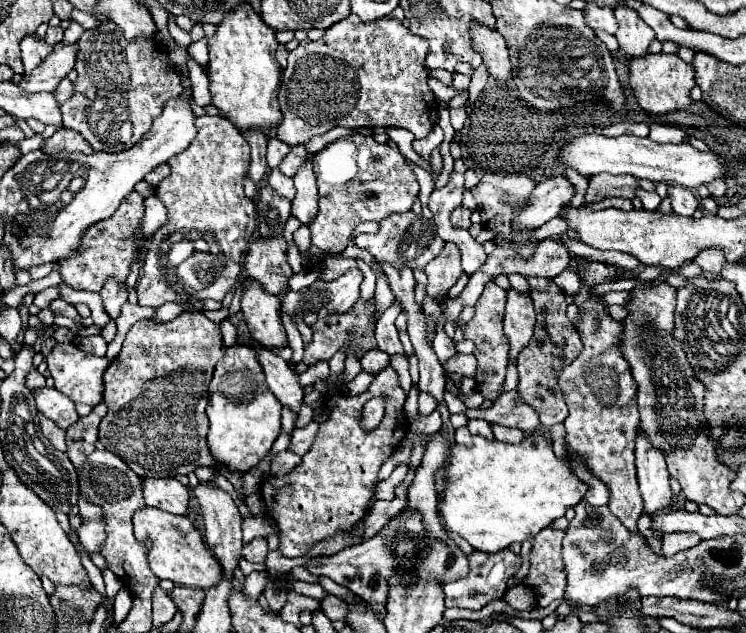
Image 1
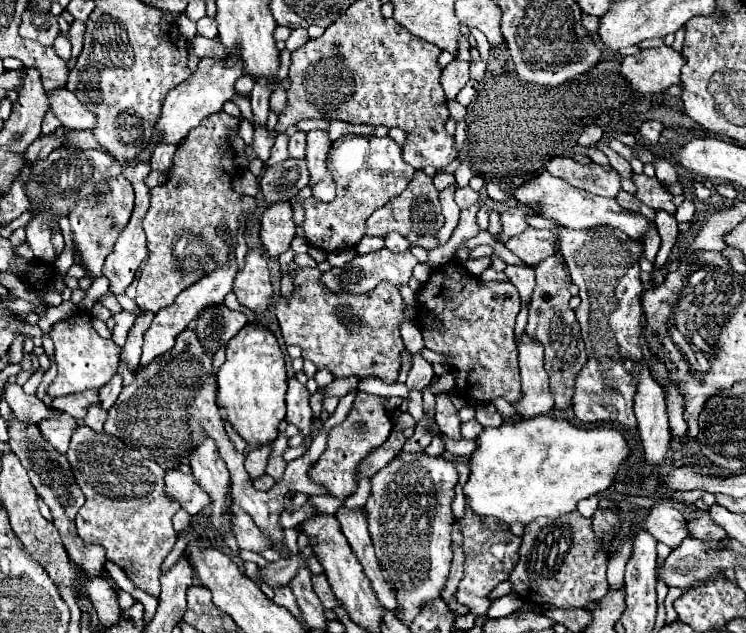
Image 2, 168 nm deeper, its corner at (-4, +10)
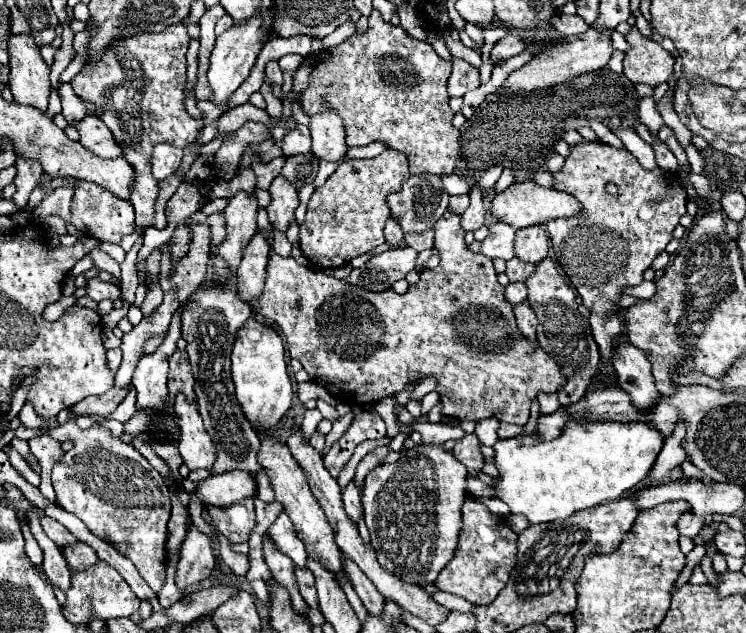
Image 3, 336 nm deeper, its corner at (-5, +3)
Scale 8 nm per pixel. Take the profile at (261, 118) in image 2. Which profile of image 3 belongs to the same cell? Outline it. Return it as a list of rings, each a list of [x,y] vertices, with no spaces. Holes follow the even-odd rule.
[[[268,61],[266,77],[268,77],[268,81],[274,83],[274,85],[280,85],[280,83],[282,83],[282,71],[280,71],[278,61]]]

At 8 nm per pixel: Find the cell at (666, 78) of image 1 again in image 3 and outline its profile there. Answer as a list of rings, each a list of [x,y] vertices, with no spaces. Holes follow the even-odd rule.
[[[634,27],[626,41],[630,49],[624,53],[624,75],[632,83],[648,83],[650,87],[656,87],[660,83],[666,83],[672,75],[674,57],[664,51],[656,41],[640,35],[640,31]]]

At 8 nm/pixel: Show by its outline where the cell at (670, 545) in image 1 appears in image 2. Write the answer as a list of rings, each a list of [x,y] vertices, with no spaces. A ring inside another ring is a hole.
[[[701,514],[699,518],[693,518],[687,522],[687,528],[689,528],[689,534],[693,538],[701,538],[701,540],[721,540],[725,536],[723,528],[719,528],[711,518],[709,514]]]

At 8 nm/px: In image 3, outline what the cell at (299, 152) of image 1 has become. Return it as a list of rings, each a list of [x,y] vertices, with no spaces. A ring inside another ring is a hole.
[[[296,125],[286,131],[282,139],[282,151],[286,157],[298,155],[298,153],[308,153],[310,151],[310,131],[306,125]]]

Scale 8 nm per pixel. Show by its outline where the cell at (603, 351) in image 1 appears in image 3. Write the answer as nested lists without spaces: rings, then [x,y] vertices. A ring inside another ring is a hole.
[[[582,141],[578,145],[570,147],[570,155],[564,161],[562,171],[552,173],[554,177],[554,189],[564,191],[572,197],[576,197],[582,205],[580,215],[574,219],[550,219],[546,223],[546,233],[550,237],[554,255],[558,263],[562,265],[564,273],[568,275],[570,283],[582,297],[582,303],[590,309],[590,325],[592,325],[592,335],[600,347],[600,355],[604,363],[610,367],[612,365],[612,353],[616,349],[616,343],[620,343],[622,337],[622,313],[612,313],[614,303],[622,297],[622,289],[630,285],[640,285],[644,281],[644,271],[652,265],[652,261],[664,251],[664,247],[672,239],[672,231],[678,225],[680,217],[686,213],[686,189],[680,177],[672,171],[656,169],[648,171],[640,167],[638,159],[624,151],[616,149],[612,145],[606,145],[602,141]],[[606,183],[614,183],[618,187],[618,195],[610,195],[606,191]]]

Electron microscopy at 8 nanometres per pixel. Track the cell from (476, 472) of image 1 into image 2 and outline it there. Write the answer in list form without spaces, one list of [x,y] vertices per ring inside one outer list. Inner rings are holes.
[[[535,416],[519,420],[517,424],[501,424],[499,428],[485,428],[475,440],[477,448],[469,456],[469,480],[463,486],[467,506],[481,518],[495,518],[499,524],[511,528],[513,524],[527,526],[537,518],[561,518],[577,510],[577,502],[601,490],[607,490],[617,474],[619,464],[629,456],[625,436],[607,426],[581,428],[567,420],[553,416]]]

